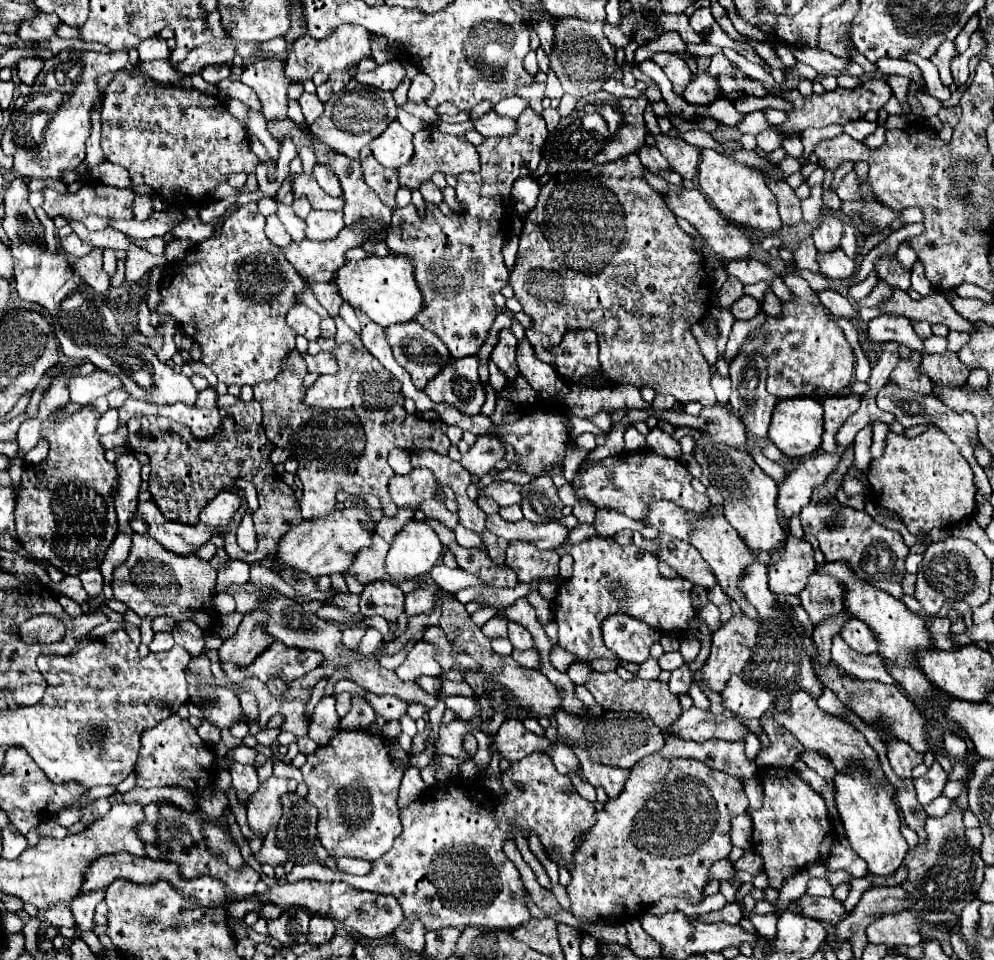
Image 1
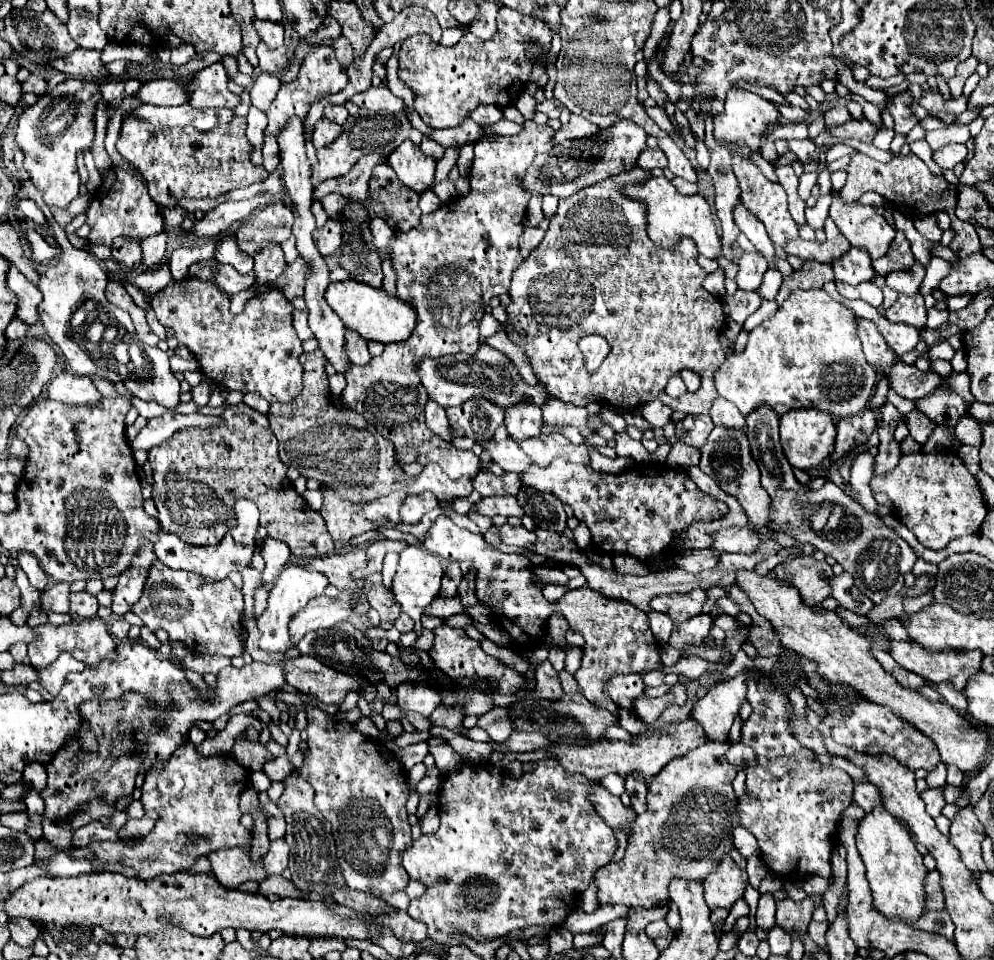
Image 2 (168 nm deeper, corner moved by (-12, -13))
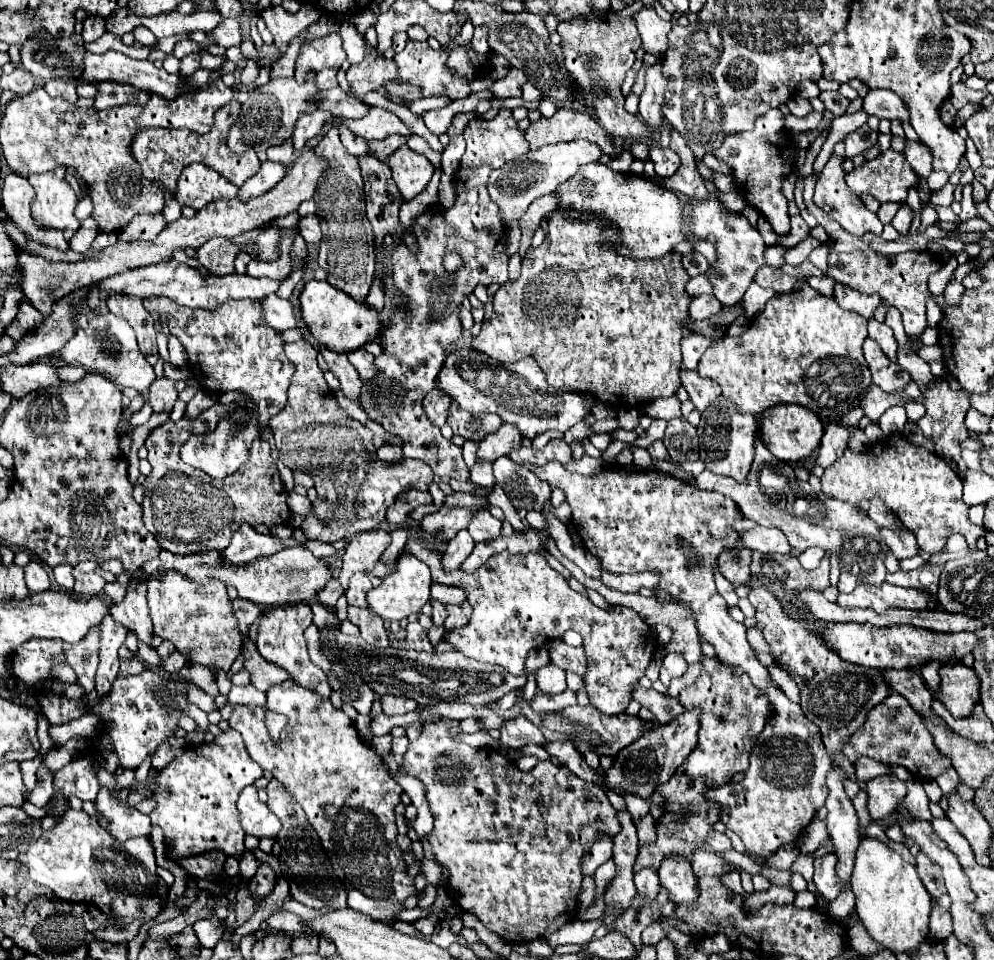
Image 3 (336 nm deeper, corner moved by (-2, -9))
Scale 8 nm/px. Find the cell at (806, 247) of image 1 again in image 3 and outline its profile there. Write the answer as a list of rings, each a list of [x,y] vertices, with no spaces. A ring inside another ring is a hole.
[[[782,265],[778,269],[774,267],[760,267],[758,269],[758,275],[754,275],[754,281],[760,285],[760,287],[770,287],[774,289],[776,293],[788,293],[796,279],[802,277],[802,269],[800,267],[790,267],[790,265]]]

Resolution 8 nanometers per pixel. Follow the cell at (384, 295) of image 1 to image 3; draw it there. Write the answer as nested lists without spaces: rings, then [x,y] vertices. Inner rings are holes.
[[[310,281],[300,293],[302,321],[306,323],[312,337],[334,353],[350,353],[360,349],[366,341],[372,341],[380,333],[378,313],[364,303],[354,303],[344,291],[332,287],[328,281]]]

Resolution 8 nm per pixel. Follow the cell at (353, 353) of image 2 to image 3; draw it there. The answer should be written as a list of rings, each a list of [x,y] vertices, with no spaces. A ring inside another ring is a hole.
[[[368,351],[348,353],[348,359],[350,359],[350,363],[354,363],[354,367],[358,369],[360,377],[364,381],[374,381],[380,377],[380,371],[374,367],[374,355],[370,355]]]

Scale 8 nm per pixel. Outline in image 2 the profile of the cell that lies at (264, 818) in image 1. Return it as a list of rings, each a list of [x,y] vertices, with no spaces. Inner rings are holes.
[[[284,837],[270,843],[268,853],[264,855],[264,863],[266,863],[264,869],[268,871],[268,875],[280,875],[286,869],[288,853],[290,853],[290,847],[288,843],[284,843]]]

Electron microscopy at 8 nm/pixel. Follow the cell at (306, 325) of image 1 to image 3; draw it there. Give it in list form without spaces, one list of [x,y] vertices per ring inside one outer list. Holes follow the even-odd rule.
[[[266,295],[266,299],[260,299],[260,303],[262,303],[262,311],[264,311],[262,315],[272,329],[282,331],[282,329],[296,327],[294,309],[288,299],[280,299],[276,295]]]

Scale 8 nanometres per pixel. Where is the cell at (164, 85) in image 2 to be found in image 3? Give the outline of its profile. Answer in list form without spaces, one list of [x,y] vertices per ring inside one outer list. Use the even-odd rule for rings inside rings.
[[[100,83],[96,85],[94,105],[96,109],[110,109],[110,107],[122,107],[122,105],[138,105],[146,103],[148,97],[144,91],[138,91],[136,87],[130,87],[126,83]]]

